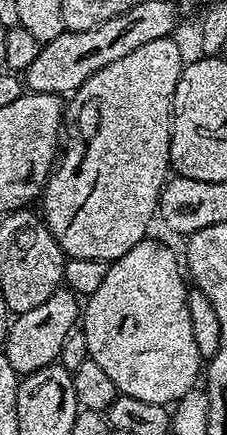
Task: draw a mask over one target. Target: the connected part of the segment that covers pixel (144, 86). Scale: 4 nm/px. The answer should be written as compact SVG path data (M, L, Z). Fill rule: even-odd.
M163 36L157 40L146 42L146 46L138 46L138 50L130 50L126 58L118 58L118 62L110 62L110 66L102 66L98 74L94 74L84 85L80 87L78 94L71 97L72 101L67 101L66 111L64 113L63 123L65 125L76 124L93 124L94 127L88 132L88 141L83 144L82 141L76 140L68 148L68 153L59 157L58 163L53 167L48 180L44 184L42 201L44 200L44 212L42 219L48 225L52 232L52 237L56 239L56 245L64 251L65 257L68 258L98 258L99 260L120 260L122 254L134 250L134 246L145 243L148 227L155 221L158 216L160 206L160 192L164 188L166 181L170 176L170 165L168 155L170 154L170 138L172 137L172 99L174 90L178 86L182 59L180 60L180 48L175 44L175 39Z

